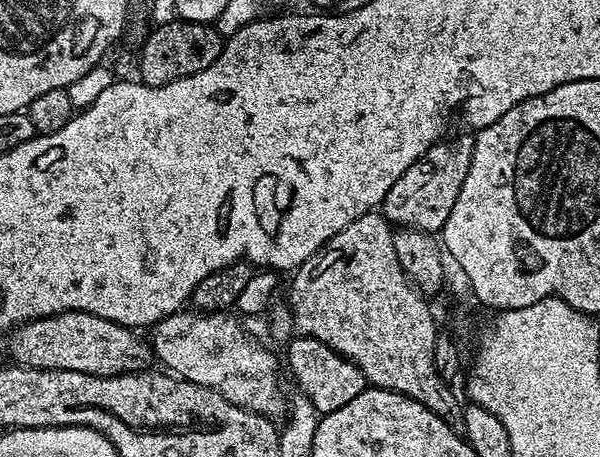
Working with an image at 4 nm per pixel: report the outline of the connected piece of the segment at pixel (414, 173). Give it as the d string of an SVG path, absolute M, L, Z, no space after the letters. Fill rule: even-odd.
M471 137L448 141L435 142L418 161L406 168L406 172L402 172L402 176L398 176L394 188L386 192L382 213L393 227L409 226L415 230L443 231L454 208L454 200L458 200L458 192L462 192L466 172L470 172L472 163Z

